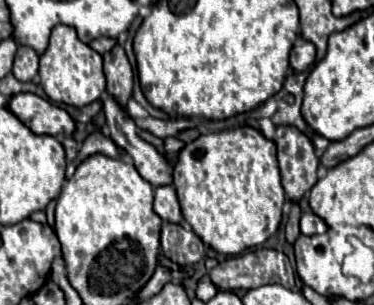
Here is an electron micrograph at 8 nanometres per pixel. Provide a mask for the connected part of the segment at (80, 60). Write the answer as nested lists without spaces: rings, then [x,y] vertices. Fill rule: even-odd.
[[[63,24],[55,26],[51,32],[51,40],[47,50],[41,56],[39,62],[39,76],[41,76],[41,86],[45,94],[53,102],[63,102],[74,107],[83,107],[101,98],[105,92],[105,76],[103,76],[103,60],[101,56],[83,44],[73,28],[67,28]]]

